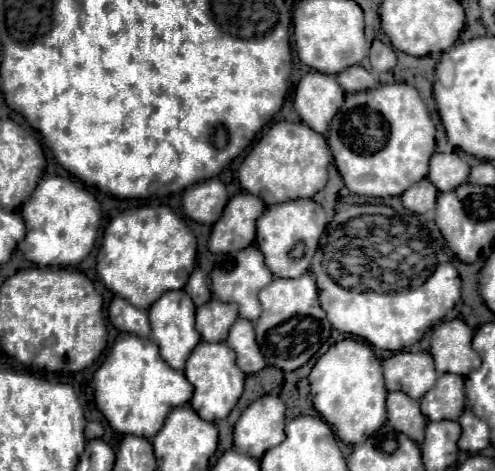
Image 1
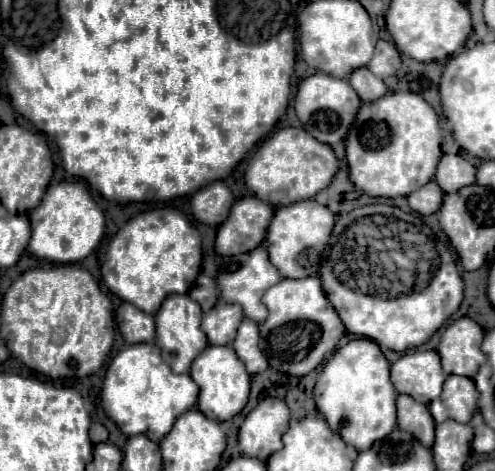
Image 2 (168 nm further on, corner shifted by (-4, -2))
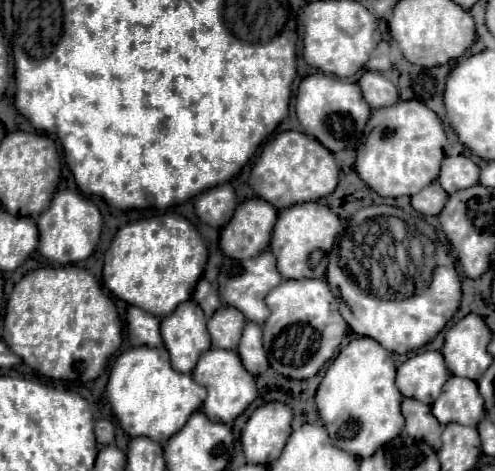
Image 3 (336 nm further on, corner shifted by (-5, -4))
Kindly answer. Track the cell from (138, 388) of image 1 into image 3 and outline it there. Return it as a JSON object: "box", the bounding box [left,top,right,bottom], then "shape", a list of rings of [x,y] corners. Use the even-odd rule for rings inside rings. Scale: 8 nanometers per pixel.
{"box":[107,347,205,443],"shape":[[[131,347],[113,361],[107,383],[107,401],[127,435],[165,443],[181,425],[185,425],[189,415],[201,407],[205,389],[201,389],[191,375],[179,373],[169,365],[165,347]]]}

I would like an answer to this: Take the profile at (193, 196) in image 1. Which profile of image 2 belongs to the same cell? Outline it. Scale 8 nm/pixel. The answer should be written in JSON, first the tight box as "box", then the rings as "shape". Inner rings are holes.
{"box":[190,181,234,227],"shape":[[[214,181],[192,195],[190,207],[192,215],[206,225],[218,227],[228,217],[228,211],[234,203],[234,195],[224,181]]]}

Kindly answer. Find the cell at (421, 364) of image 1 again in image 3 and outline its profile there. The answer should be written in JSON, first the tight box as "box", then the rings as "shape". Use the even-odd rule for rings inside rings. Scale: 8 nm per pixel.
{"box":[397,351,449,405],"shape":[[[423,351],[409,357],[397,369],[397,387],[403,397],[417,399],[421,403],[431,405],[445,381],[449,379],[449,371],[439,351]]]}

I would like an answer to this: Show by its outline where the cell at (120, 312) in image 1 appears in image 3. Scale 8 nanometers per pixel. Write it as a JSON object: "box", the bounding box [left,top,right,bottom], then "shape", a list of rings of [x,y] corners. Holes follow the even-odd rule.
{"box":[127,307,161,347],"shape":[[[129,307],[127,315],[127,337],[129,341],[137,345],[149,345],[149,347],[161,347],[161,333],[159,333],[159,319],[151,313],[145,313],[143,309]]]}

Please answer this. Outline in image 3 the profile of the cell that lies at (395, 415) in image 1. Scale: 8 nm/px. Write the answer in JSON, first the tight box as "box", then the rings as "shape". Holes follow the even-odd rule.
{"box":[401,399,441,449],"shape":[[[403,399],[401,403],[401,413],[405,417],[405,429],[411,433],[411,437],[423,439],[425,443],[429,443],[433,449],[441,447],[441,425],[433,419],[433,415],[429,413],[429,407],[419,407],[421,403],[413,401],[413,399]]]}

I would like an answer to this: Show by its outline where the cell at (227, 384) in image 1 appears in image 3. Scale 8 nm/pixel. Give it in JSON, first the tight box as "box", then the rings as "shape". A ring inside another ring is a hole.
{"box":[193,349,257,425],"shape":[[[227,349],[205,351],[193,369],[193,379],[207,389],[207,399],[203,401],[203,413],[217,423],[231,425],[247,409],[247,405],[257,397],[255,377],[245,373],[245,367],[241,365],[237,351],[227,351]]]}

